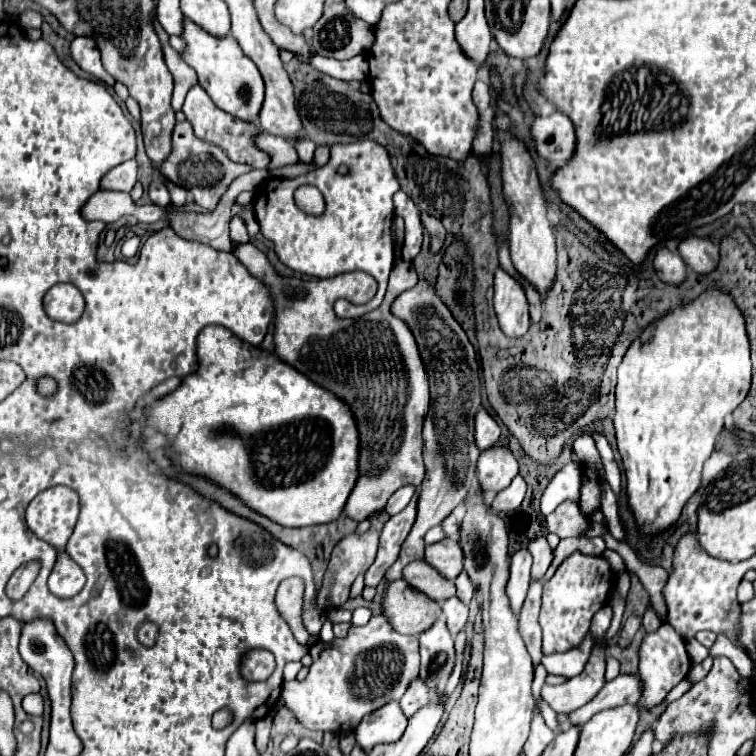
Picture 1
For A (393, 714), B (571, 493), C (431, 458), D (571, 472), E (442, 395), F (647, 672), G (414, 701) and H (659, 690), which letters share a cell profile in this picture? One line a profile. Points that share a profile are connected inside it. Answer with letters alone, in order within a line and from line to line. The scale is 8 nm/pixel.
A
B D
C E
F H
G

